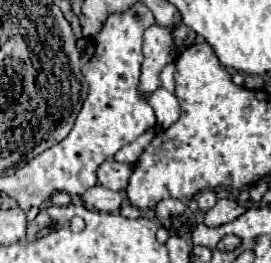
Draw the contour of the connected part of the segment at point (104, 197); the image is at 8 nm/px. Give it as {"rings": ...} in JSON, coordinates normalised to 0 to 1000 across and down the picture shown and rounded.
{"rings":[[[373,700],[328,715],[314,738],[306,738],[306,768],[314,768],[314,791],[321,798],[365,798],[365,806],[439,806],[446,791],[446,738],[439,730],[417,730]]]}

